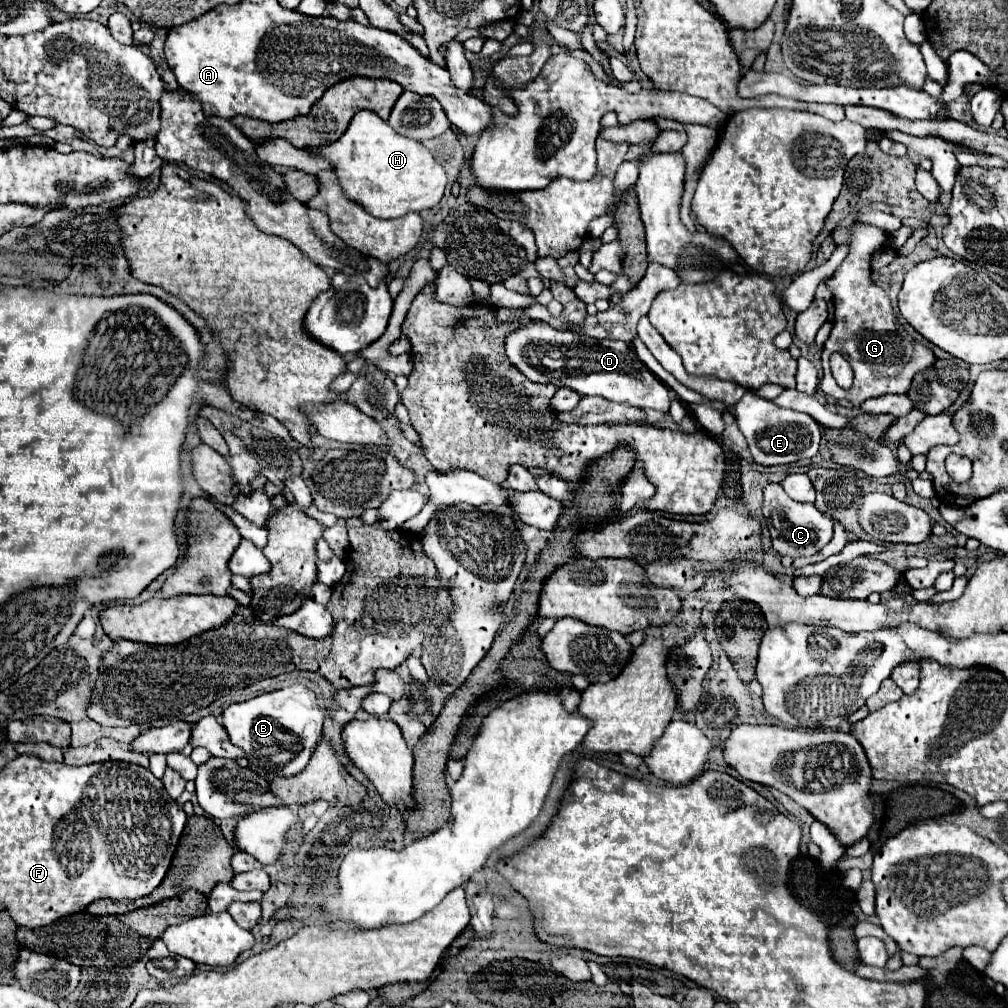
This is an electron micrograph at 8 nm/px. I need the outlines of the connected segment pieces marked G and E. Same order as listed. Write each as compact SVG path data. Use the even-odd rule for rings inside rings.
M853 225L853 227L837 229L833 233L833 239L837 245L849 243L849 255L837 267L833 277L827 281L827 287L833 293L833 301L835 301L835 319L833 319L833 329L829 333L829 339L825 341L821 353L823 377L819 381L819 387L825 395L833 395L837 399L849 399L855 407L859 407L867 399L875 399L881 395L907 393L917 371L933 365L935 355L931 349L915 343L905 333L903 325L897 323L887 293L881 287L871 283L869 277L871 255L881 247L889 245L887 233L871 225ZM833 353L841 353L853 369L855 377L853 377L853 387L849 391L841 389L831 375L829 357ZM915 353L917 353L917 365L907 365Z
M751 391L735 405L737 425L747 439L751 457L757 465L771 467L771 465L793 465L801 459L811 459L821 441L821 429L813 417L807 413L799 413L793 409L785 409L775 405L773 401L765 401Z

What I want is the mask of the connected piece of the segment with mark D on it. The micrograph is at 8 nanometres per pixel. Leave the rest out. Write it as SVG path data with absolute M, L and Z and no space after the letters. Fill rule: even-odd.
M529 321L505 337L505 355L529 381L569 387L581 395L599 395L615 403L651 407L661 413L669 411L669 389L647 369L645 363L639 361L635 349L623 341L593 339L569 331L557 331L541 321Z

